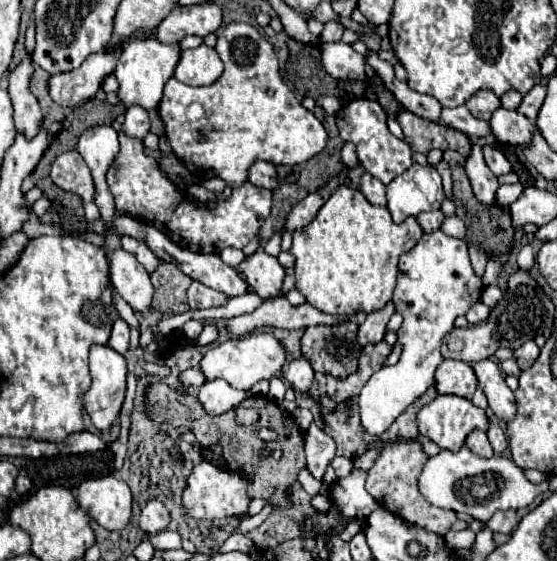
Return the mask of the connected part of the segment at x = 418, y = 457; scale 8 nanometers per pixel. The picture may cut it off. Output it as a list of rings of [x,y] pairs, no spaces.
[[[377,441],[377,443],[383,443],[383,453],[379,455],[375,465],[367,473],[367,491],[377,499],[377,503],[381,503],[389,511],[397,513],[405,521],[415,523],[425,531],[433,531],[437,535],[445,535],[451,529],[451,525],[455,523],[457,515],[453,511],[433,507],[419,493],[417,479],[419,479],[421,469],[423,469],[423,465],[427,461],[427,455],[421,451],[421,445],[419,443],[389,445],[385,441]]]

